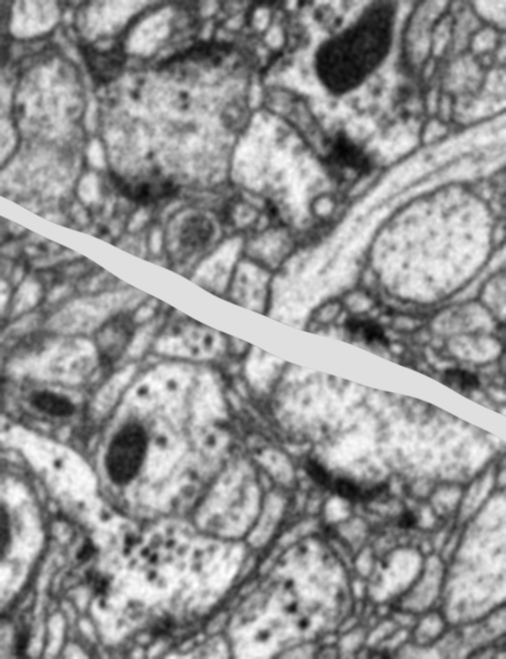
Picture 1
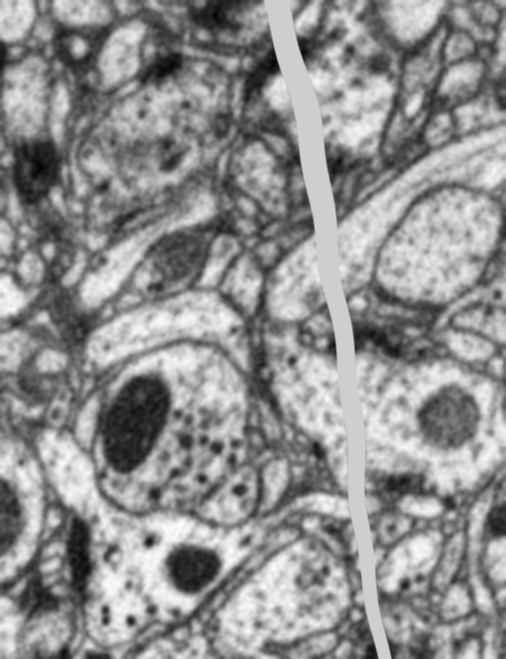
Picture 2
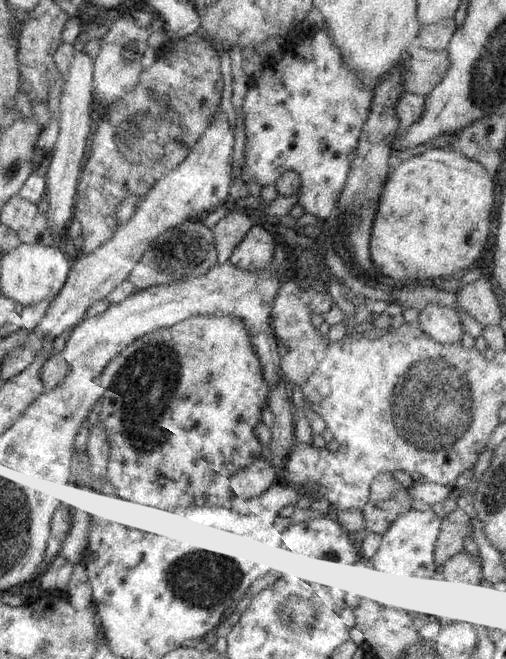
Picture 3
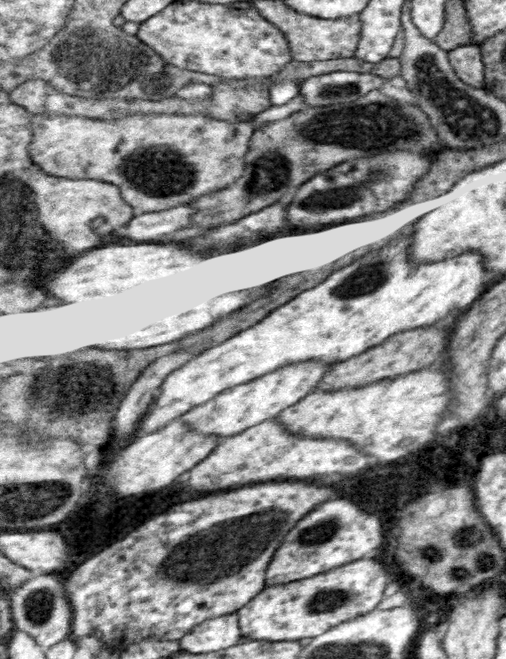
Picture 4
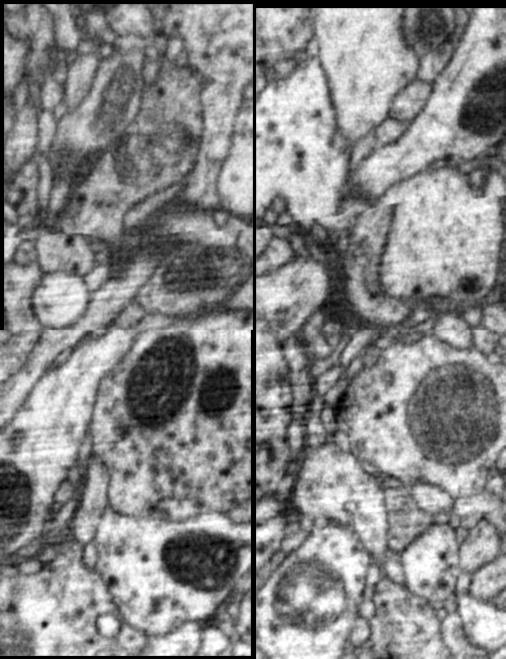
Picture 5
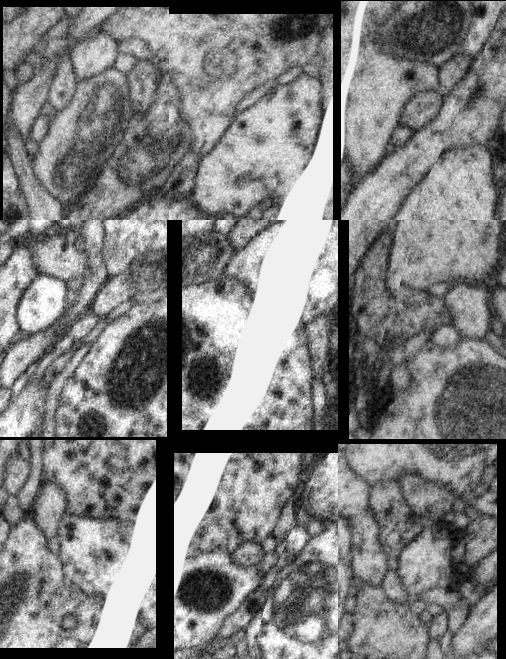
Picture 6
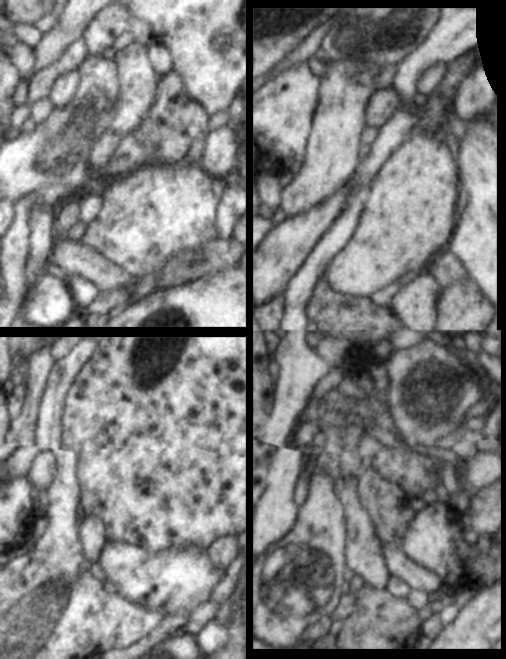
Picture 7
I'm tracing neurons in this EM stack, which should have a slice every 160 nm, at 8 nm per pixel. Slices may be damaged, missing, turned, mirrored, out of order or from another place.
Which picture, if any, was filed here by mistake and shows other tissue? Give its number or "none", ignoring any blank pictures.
4

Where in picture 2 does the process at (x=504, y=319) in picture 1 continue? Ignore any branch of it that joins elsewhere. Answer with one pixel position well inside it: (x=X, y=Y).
(x=501, y=292)

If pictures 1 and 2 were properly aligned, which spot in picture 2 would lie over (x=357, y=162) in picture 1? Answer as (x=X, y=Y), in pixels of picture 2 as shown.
(x=363, y=169)

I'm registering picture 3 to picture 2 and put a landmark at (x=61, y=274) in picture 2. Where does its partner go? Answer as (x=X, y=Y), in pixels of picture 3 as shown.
(x=71, y=253)

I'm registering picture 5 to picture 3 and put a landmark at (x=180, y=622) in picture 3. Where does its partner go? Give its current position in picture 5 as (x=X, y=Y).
(x=184, y=605)

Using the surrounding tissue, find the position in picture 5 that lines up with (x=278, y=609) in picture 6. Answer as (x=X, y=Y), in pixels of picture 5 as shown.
(x=274, y=599)

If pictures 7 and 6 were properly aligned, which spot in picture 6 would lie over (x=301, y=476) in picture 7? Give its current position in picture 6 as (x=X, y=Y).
(x=318, y=497)

